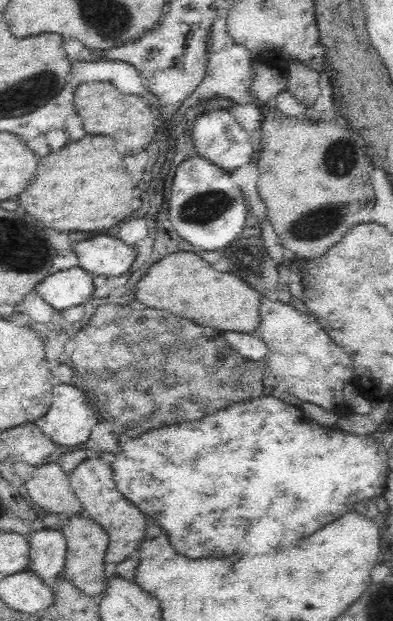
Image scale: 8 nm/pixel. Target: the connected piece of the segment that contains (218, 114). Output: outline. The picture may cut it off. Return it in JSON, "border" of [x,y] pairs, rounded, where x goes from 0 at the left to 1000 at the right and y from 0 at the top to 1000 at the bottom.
{"border":[[[567,174],[501,184],[489,205],[489,225],[504,251],[583,279],[631,264],[646,245],[634,216],[601,196],[598,187]]]}

